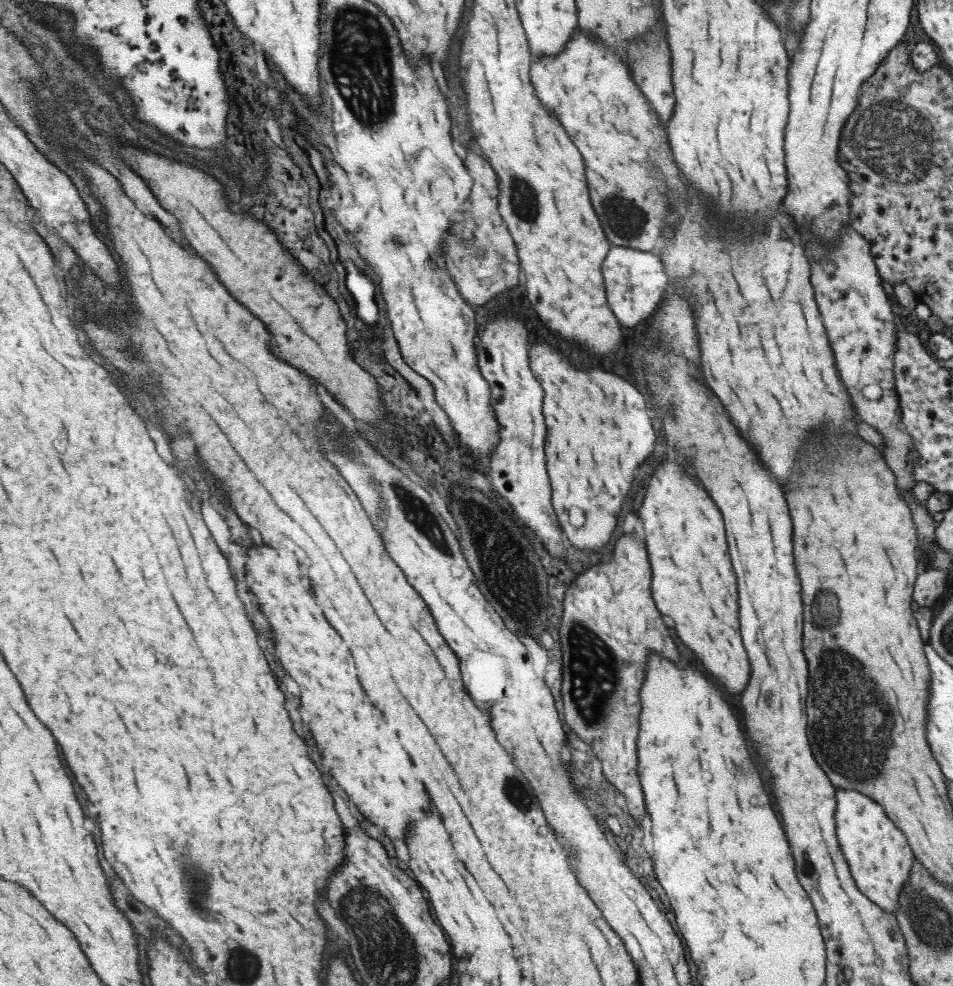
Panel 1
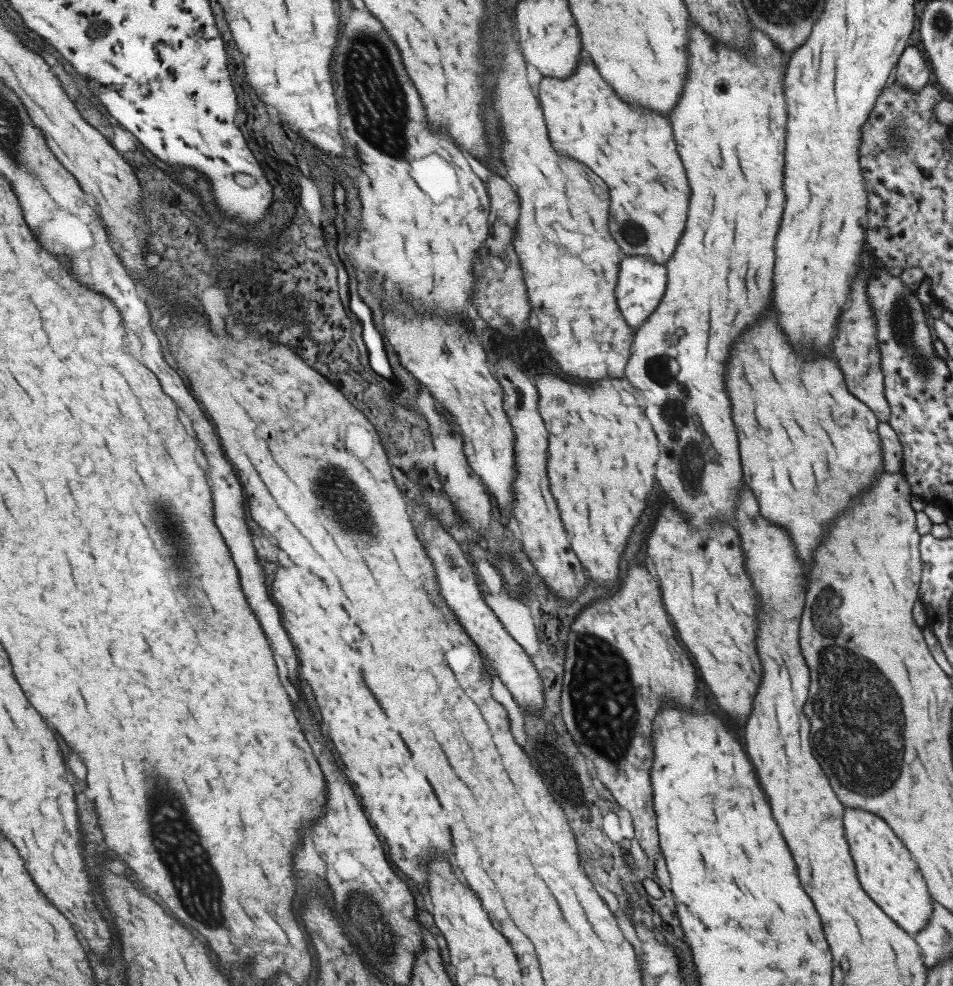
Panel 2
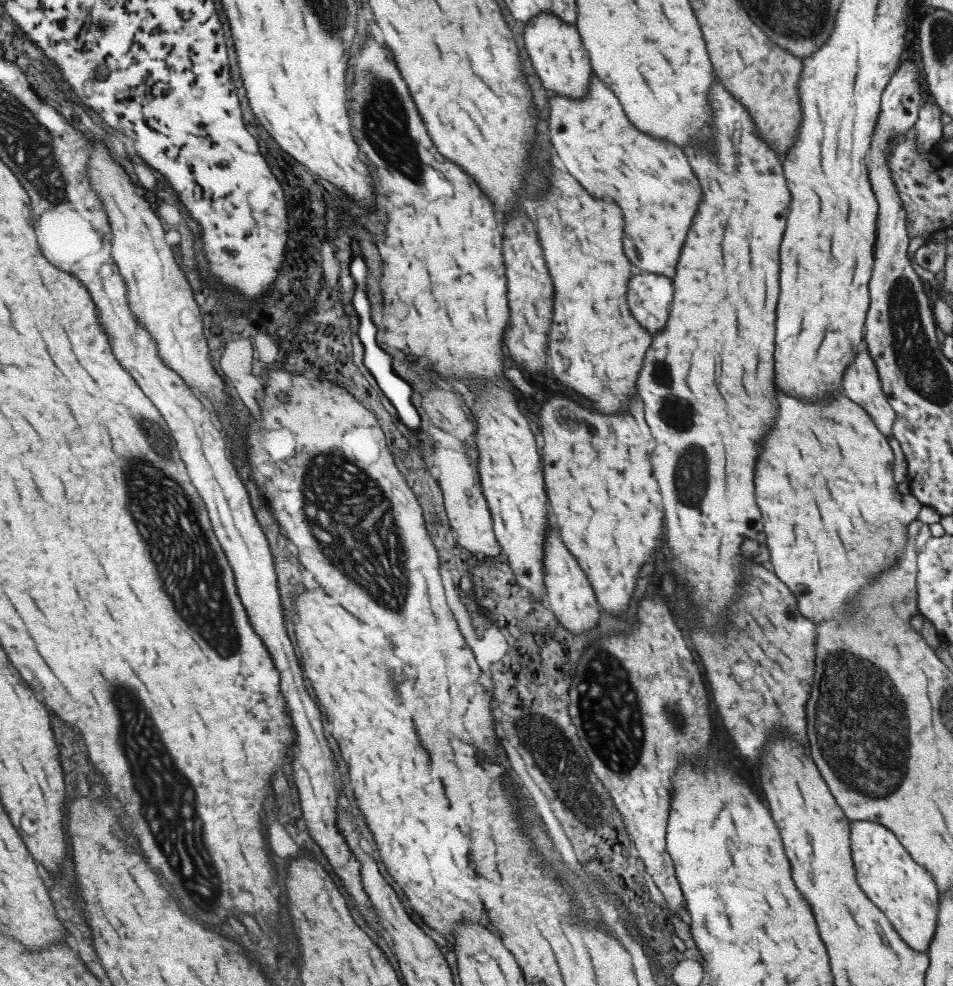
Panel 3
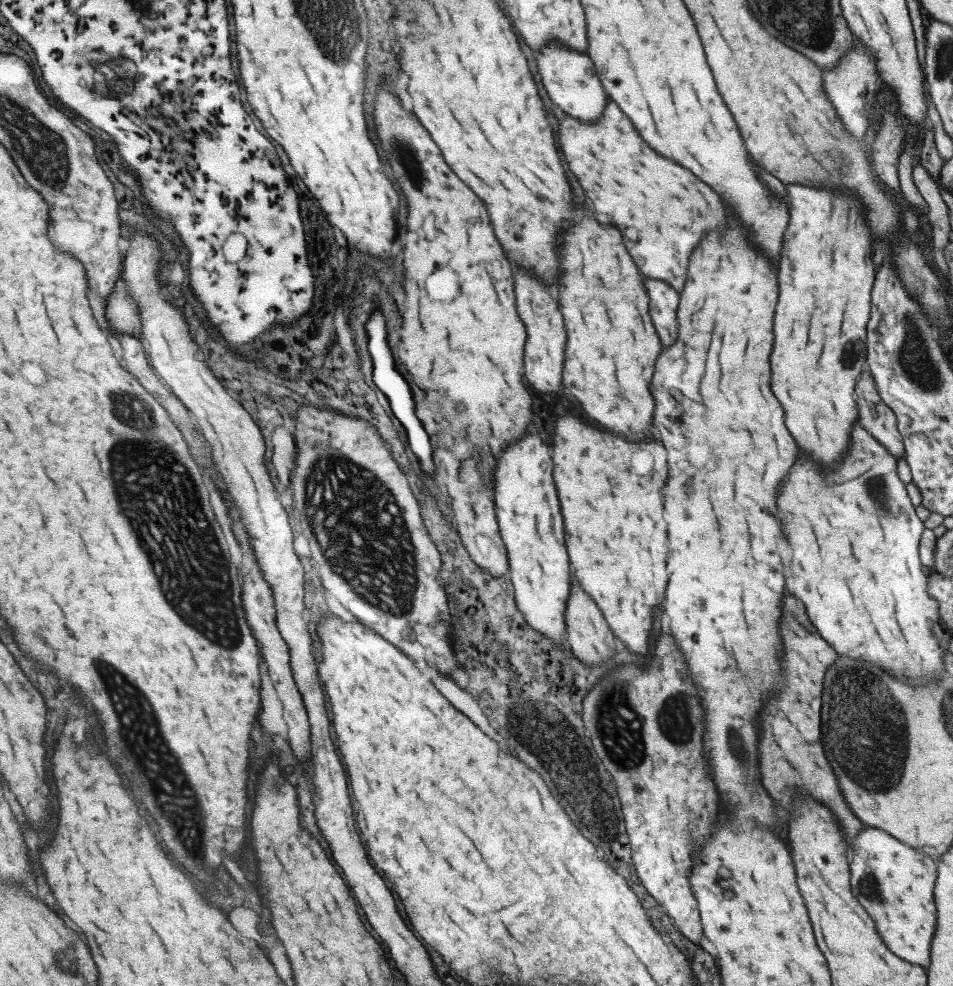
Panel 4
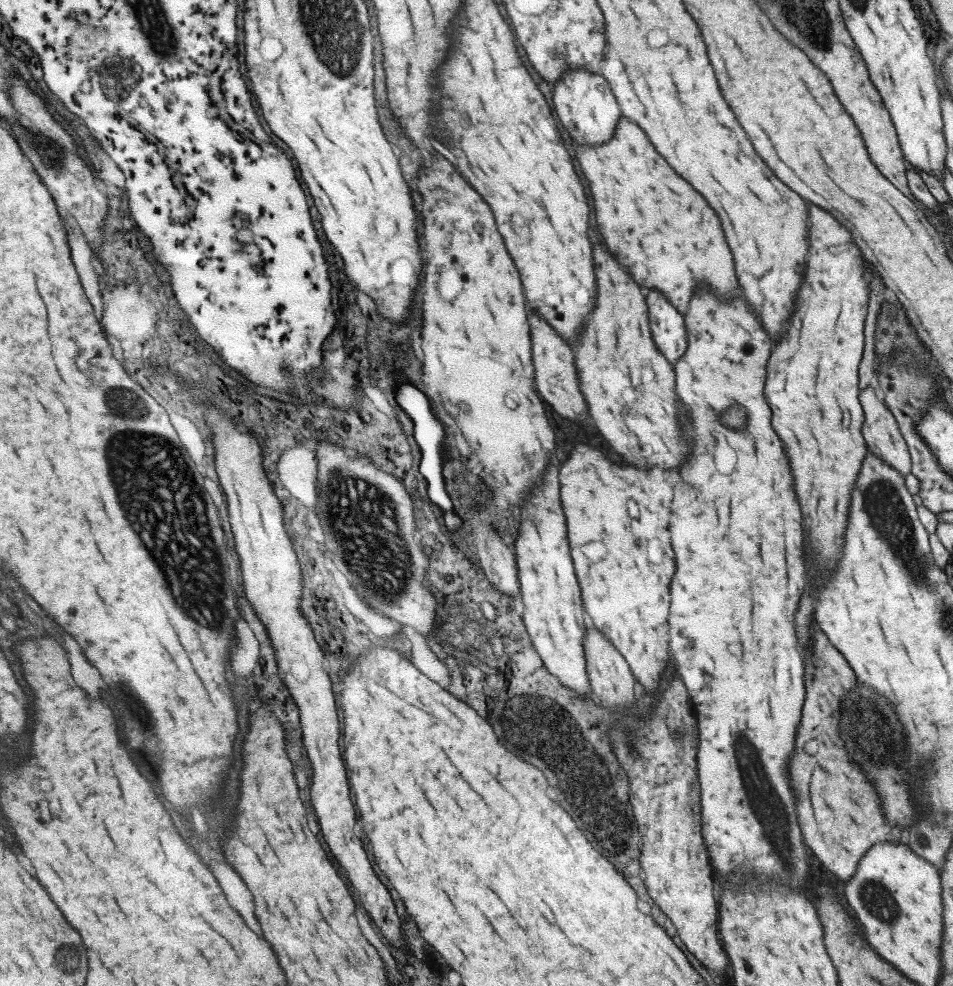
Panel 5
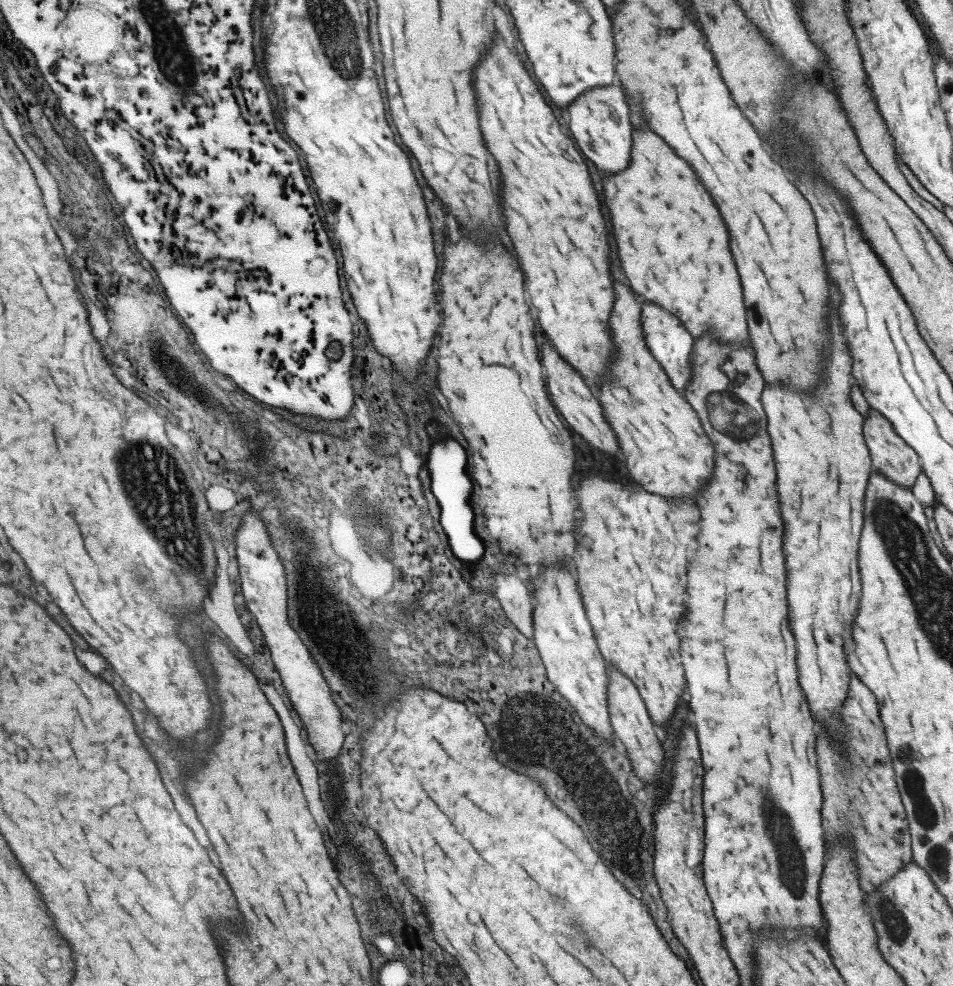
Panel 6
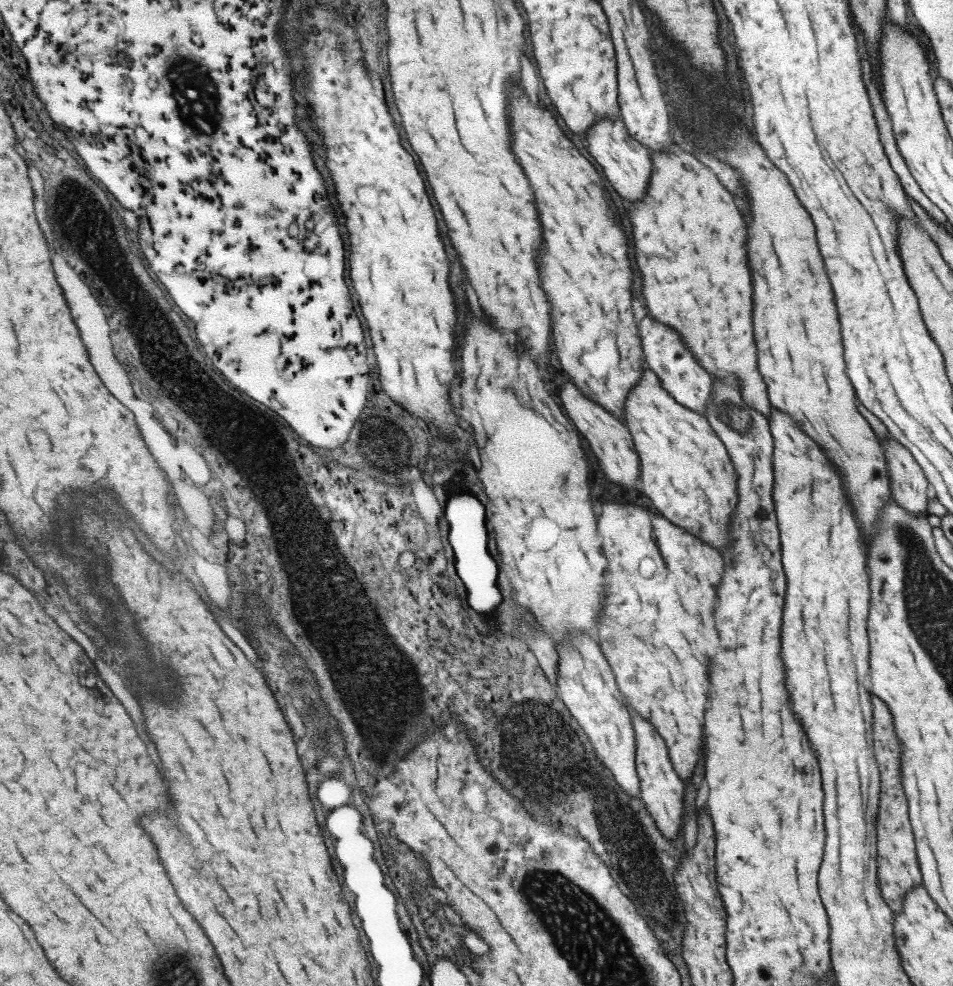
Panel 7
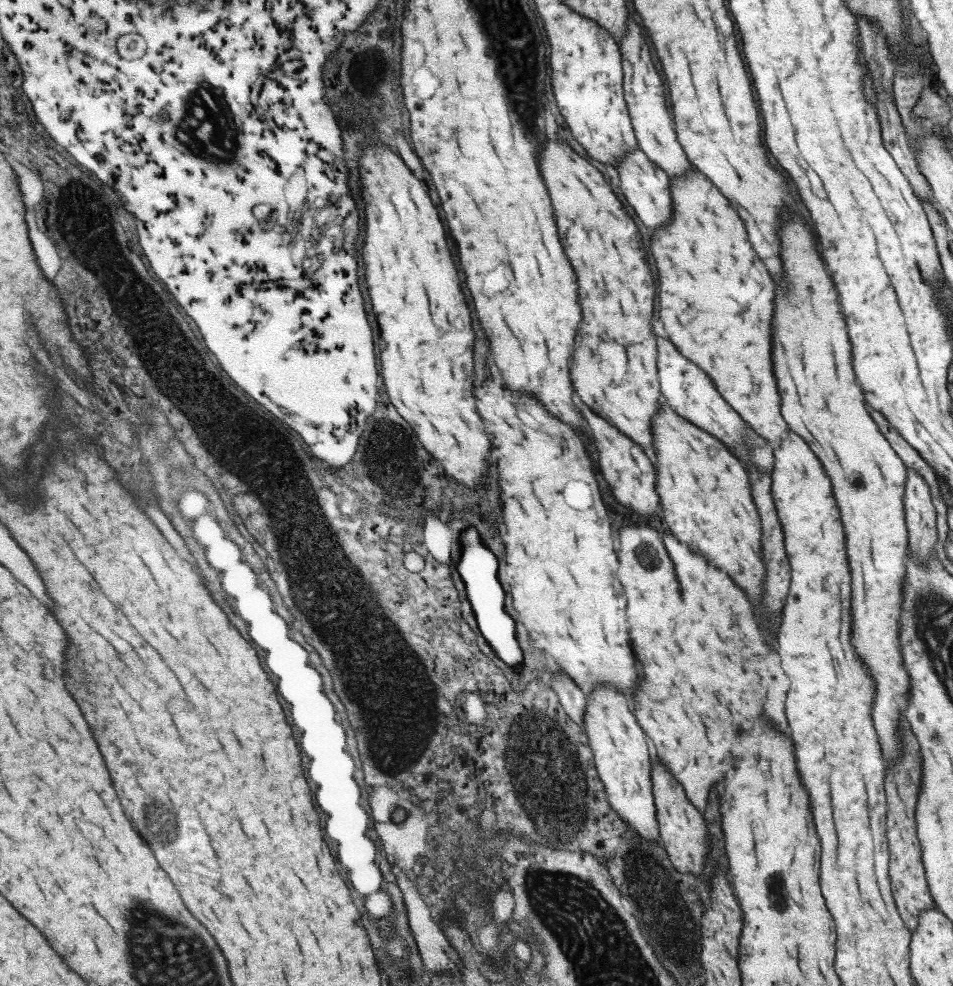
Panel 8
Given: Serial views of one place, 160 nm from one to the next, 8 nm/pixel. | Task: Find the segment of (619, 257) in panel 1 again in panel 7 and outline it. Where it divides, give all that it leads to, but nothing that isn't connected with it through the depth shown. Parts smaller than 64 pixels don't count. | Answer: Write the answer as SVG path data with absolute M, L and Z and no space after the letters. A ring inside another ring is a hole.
M645 315L641 319L638 335L645 366L657 375L662 388L673 397L677 404L704 416L705 407L711 401L710 392L713 384L711 374L696 361L689 349L686 349L675 330L657 322L653 317Z

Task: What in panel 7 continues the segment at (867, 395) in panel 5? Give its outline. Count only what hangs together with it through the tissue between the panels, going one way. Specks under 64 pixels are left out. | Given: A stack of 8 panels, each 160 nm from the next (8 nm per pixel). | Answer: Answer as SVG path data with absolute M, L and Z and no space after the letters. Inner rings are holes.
M890 436L879 439L888 470L890 494L895 502L916 517L927 516L927 479L911 453Z

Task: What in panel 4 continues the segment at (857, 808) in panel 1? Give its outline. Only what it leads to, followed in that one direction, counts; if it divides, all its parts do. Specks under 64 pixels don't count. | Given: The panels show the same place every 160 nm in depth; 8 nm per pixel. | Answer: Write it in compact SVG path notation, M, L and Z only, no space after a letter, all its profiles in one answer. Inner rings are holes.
M873 827L861 829L852 838L846 858L851 894L873 919L883 944L901 960L926 970L936 921L932 895L936 879L933 858Z

